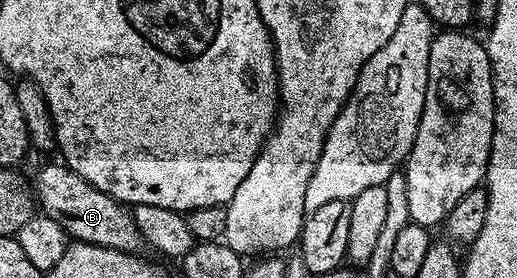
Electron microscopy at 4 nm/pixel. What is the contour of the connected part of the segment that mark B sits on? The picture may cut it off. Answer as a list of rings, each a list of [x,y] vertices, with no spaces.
[[[66,164],[58,165],[47,166],[44,170],[37,171],[33,177],[33,189],[41,213],[57,220],[57,224],[65,228],[68,239],[138,255],[145,243],[141,232],[137,232],[137,224],[128,207],[93,188],[93,184],[81,180],[81,176],[77,176],[77,172],[70,170]]]

